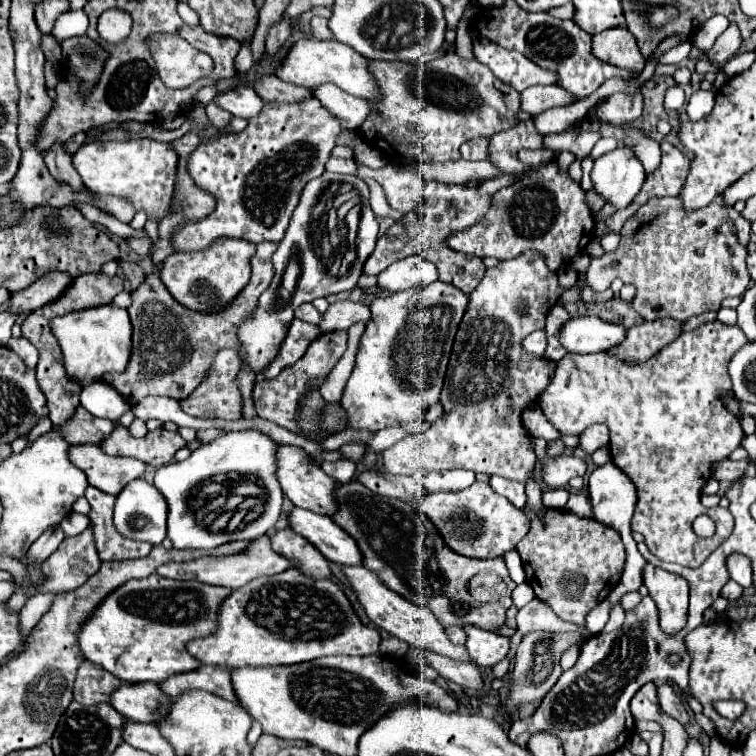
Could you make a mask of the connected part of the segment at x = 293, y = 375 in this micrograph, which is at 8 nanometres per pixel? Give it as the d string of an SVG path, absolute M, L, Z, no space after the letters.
M347 331L321 333L315 341L311 341L307 353L295 365L283 369L283 373L279 373L275 379L263 379L255 385L253 399L255 399L257 415L273 421L297 435L305 435L305 433L301 433L301 429L297 429L297 405L301 405L301 397L305 397L305 393L315 391L309 383L313 379L321 379L321 377L329 375L329 371L341 359L345 349L347 349Z

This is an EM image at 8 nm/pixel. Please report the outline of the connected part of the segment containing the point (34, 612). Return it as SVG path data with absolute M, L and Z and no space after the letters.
M35 593L29 597L29 601L25 603L25 607L21 609L21 629L23 631L31 631L39 619L45 615L45 611L51 607L55 595L53 593Z

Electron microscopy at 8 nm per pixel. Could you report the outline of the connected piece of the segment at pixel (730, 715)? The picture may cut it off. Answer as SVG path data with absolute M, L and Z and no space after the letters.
M729 699L729 701L715 701L713 703L713 709L721 715L721 717L725 717L725 719L729 719L729 721L735 721L735 719L739 719L743 713L745 713L745 703L743 701L737 701L737 699Z

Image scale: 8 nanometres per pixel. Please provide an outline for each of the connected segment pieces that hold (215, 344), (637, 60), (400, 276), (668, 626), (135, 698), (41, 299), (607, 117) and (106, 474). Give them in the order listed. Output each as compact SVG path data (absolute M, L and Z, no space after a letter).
M275 241L257 245L257 253L251 257L253 275L249 285L237 295L231 307L217 315L195 313L173 301L171 293L165 289L159 277L159 267L155 267L147 281L143 281L131 293L133 303L127 309L133 325L133 353L129 369L123 373L107 373L103 381L113 385L129 403L137 403L147 395L167 395L179 401L189 397L197 389L197 385L207 379L209 367L219 349L229 347L241 351L241 343L237 341L237 329L241 321L247 321L253 309L257 309L257 299L271 285L271 279L275 275L271 255L275 249Z
M625 27L607 29L605 33L593 35L593 55L599 61L629 67L633 71L643 71L645 57L641 55L633 33Z
M413 255L413 257L395 261L383 273L379 273L377 279L383 291L395 293L395 291L431 285L433 281L437 281L437 269L421 255Z
M645 565L643 585L649 589L651 599L657 603L661 629L665 633L681 631L687 619L687 597L689 597L687 581L661 567Z
M153 683L145 685L119 685L113 693L109 703L127 719L153 723L165 717L169 699L161 693L161 689Z
M61 271L47 273L45 277L37 279L33 285L29 285L29 289L23 289L21 293L11 293L7 311L15 313L15 315L35 311L35 309L55 301L69 283L71 283L71 277L67 273L61 273Z
M639 87L633 93L613 93L605 97L603 103L589 109L589 115L595 115L603 125L605 123L625 125L639 119L641 111L643 111L643 93Z
M71 445L69 461L85 471L89 485L119 495L123 487L145 473L145 463L133 457L111 457L99 445Z

